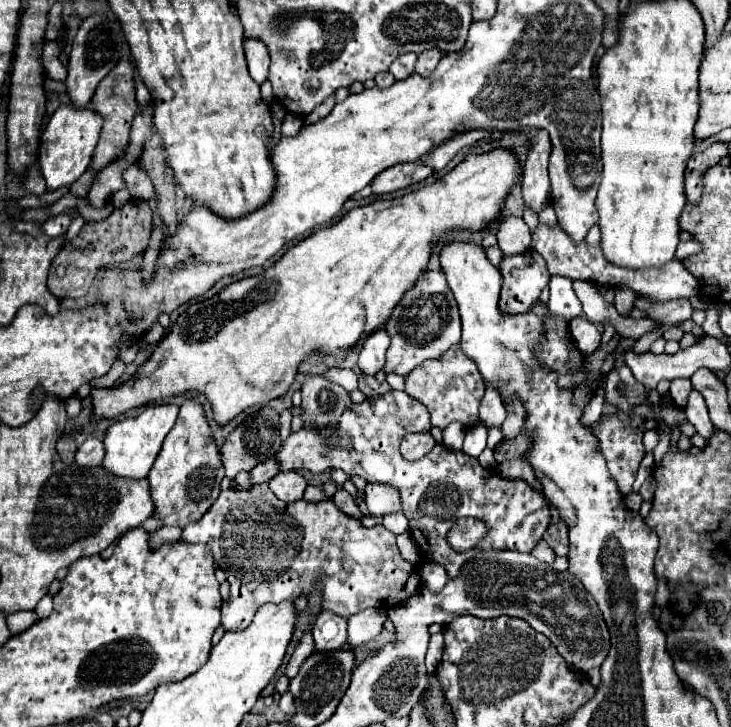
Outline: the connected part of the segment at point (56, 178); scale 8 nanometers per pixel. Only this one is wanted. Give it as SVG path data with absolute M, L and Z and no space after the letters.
M59 106L51 116L47 128L41 134L39 162L41 172L47 182L47 190L55 190L59 186L73 184L89 166L95 144L99 140L99 128L103 126L103 118L91 108L75 108L75 106Z

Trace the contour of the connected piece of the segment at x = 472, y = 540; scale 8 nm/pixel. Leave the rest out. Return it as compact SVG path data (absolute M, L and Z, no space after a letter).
M459 518L449 532L449 544L453 546L453 550L465 552L473 548L481 540L481 536L485 536L485 532L487 532L487 526L481 520Z

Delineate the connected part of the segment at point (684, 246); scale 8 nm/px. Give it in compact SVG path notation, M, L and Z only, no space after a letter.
M687 241L687 242L680 242L678 244L676 253L675 253L675 258L678 260L682 260L685 257L692 255L696 252L698 252L701 248L701 245L699 242L695 241Z

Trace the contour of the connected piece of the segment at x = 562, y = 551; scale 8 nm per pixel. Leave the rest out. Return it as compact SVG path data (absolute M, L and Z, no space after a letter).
M563 518L551 520L549 528L543 534L543 540L555 550L555 554L567 556L567 552L569 552L569 548L567 548L567 522Z

